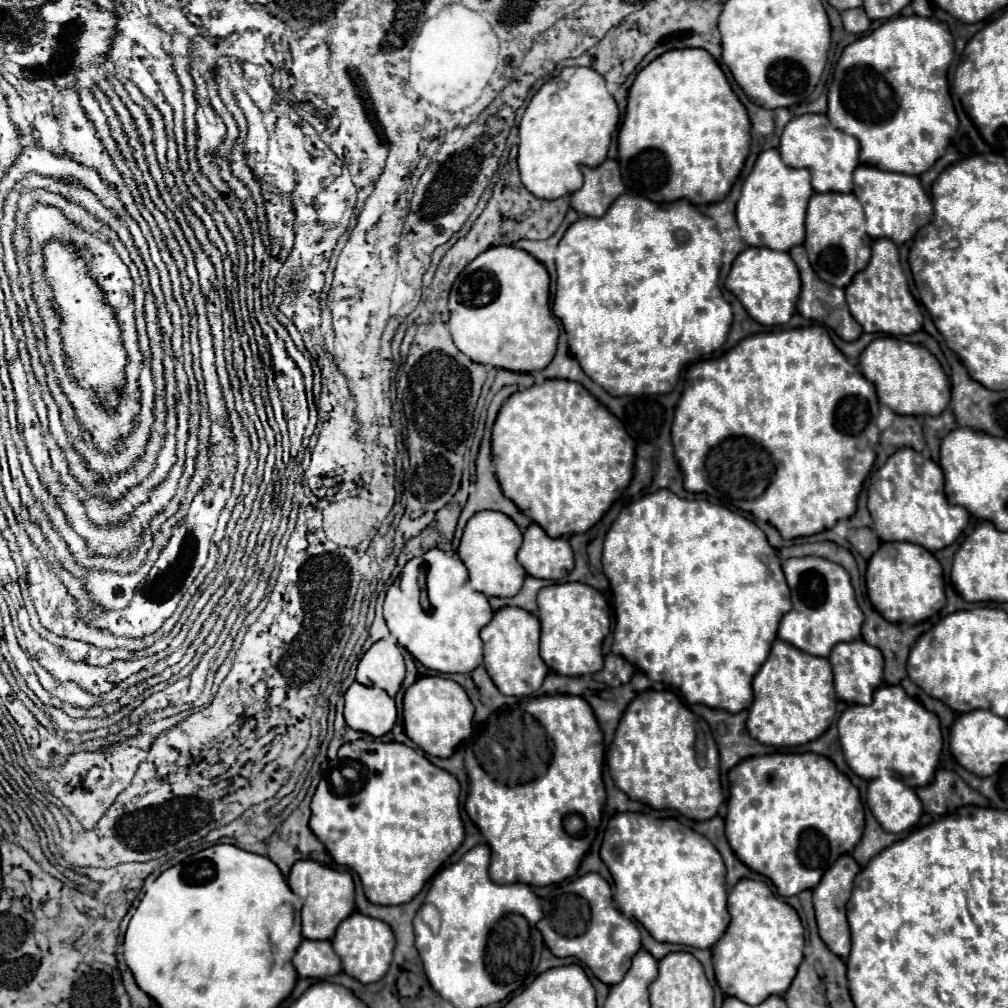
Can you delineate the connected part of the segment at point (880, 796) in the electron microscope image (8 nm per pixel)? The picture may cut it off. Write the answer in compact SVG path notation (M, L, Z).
M885 775L869 783L867 805L889 833L911 829L921 817L921 801L899 777Z

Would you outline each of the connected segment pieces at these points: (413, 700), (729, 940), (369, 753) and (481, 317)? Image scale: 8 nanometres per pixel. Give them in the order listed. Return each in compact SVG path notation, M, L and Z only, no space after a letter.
M419 677L403 697L403 721L407 737L433 757L451 757L455 747L473 731L473 703L463 687L445 677Z
M741 879L733 887L733 891L729 893L727 909L731 913L731 923L725 935L721 937L721 941L717 941L717 945L711 947L713 967L715 967L715 977L719 987L723 989L725 995L737 997L747 1005L759 1005L771 995L783 995L789 989L797 973L797 967L803 959L805 939L803 939L803 925L797 911L785 901L781 901L777 895L773 895L773 891L765 881L755 881L755 879Z
M357 739L353 743L345 743L339 749L339 757L359 759L365 765L367 773L363 789L349 795L315 793L310 804L309 827L339 865L347 865L361 877L369 901L375 905L409 903L463 841L465 831L459 815L459 781L451 773L427 761L421 751L397 741L383 743Z
M497 245L477 255L453 283L449 311L457 349L477 363L533 373L545 369L555 355L559 325L549 307L549 273L523 249Z

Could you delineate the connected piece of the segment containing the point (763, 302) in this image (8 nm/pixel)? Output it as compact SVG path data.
M747 247L733 261L725 287L743 303L747 313L761 325L781 325L791 319L801 293L801 277L797 265L785 251L767 247Z

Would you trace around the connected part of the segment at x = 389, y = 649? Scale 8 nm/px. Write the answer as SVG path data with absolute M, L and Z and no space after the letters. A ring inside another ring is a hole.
M393 637L373 643L357 665L357 681L361 685L381 687L391 697L395 697L395 693L399 691L403 677L405 663Z

